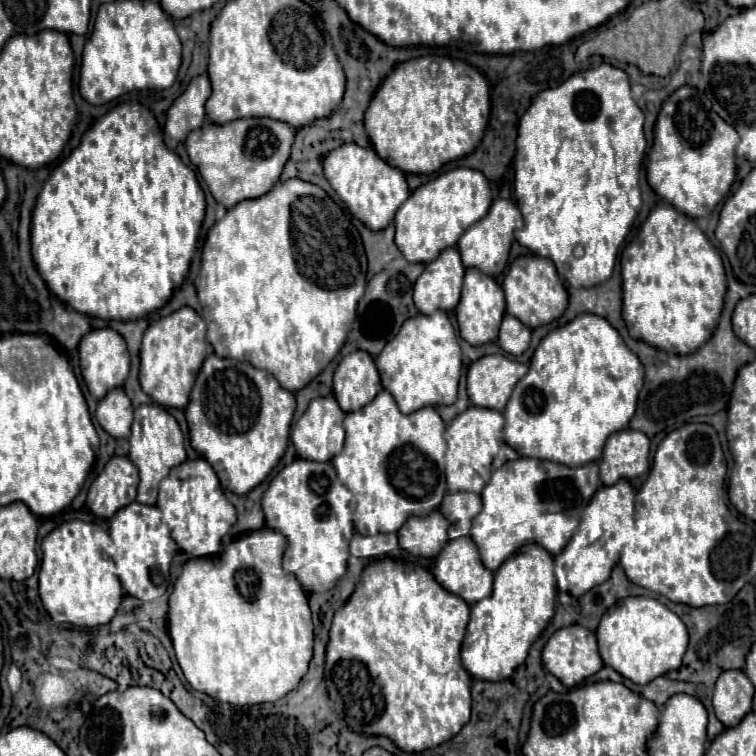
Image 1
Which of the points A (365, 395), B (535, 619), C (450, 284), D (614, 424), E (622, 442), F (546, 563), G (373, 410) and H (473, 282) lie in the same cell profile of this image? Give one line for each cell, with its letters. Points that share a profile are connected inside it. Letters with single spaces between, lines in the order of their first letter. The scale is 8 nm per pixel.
A
B F
C
D
E
G
H

